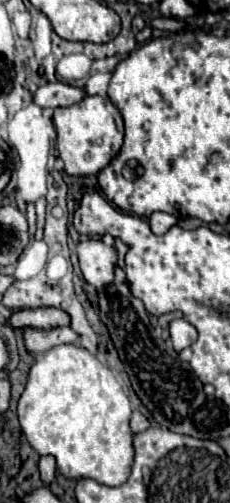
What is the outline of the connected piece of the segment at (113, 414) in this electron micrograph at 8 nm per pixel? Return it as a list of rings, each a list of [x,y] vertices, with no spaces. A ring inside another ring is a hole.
[[[63,344],[43,352],[31,366],[27,386],[17,404],[17,416],[27,442],[39,456],[53,456],[61,476],[71,480],[91,478],[105,486],[119,486],[127,480],[133,464],[133,432],[129,428],[131,402],[115,376],[85,348]]]

